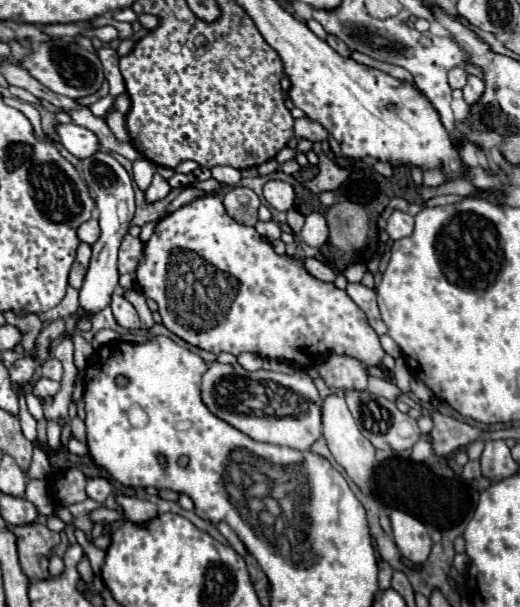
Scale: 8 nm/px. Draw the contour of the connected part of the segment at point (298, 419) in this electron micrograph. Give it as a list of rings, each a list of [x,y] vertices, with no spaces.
[[[212,363],[202,377],[202,399],[206,407],[256,441],[310,451],[322,437],[322,397],[306,371],[274,373],[246,371],[238,363]]]

